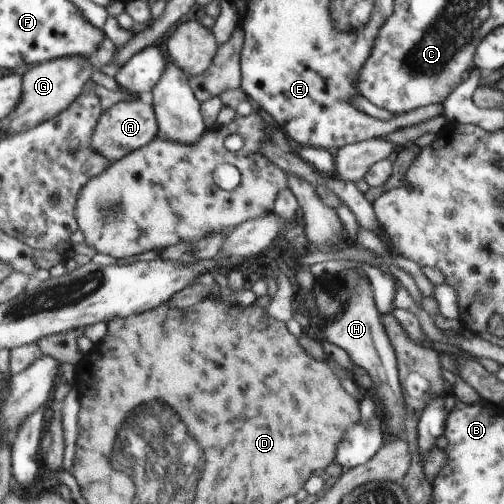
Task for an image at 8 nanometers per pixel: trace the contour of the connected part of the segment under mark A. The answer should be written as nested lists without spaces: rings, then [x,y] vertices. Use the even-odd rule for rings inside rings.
[[[139,96],[134,97],[135,100],[117,102],[102,112],[96,131],[93,132],[92,148],[96,149],[110,162],[124,159],[127,152],[144,147],[157,132],[159,124],[155,124],[155,110],[151,110],[149,104],[143,104]]]

